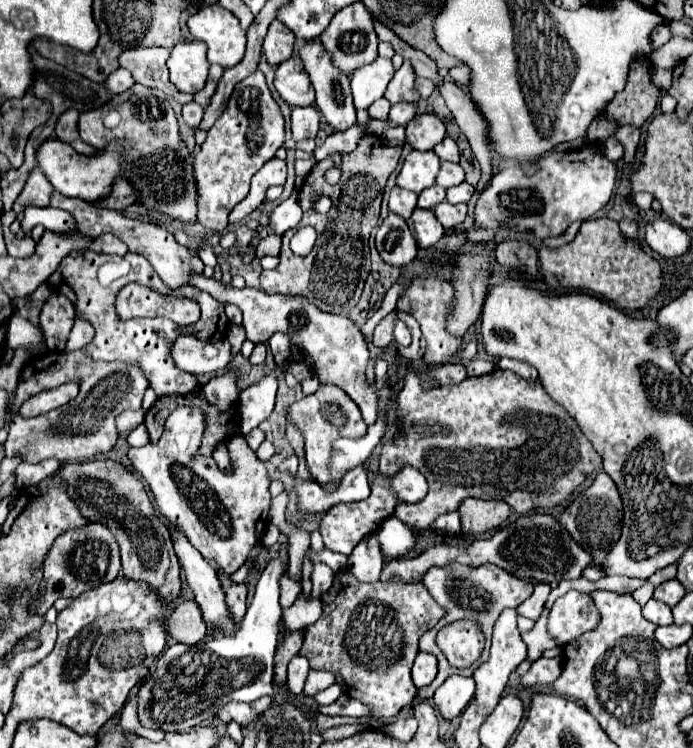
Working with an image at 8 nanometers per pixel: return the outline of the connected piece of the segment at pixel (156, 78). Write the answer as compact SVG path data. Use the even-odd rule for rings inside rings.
M126 48L118 60L122 68L130 70L132 78L138 84L158 88L180 104L192 102L192 96L182 94L168 78L168 68L166 68L168 54L170 54L168 48Z

